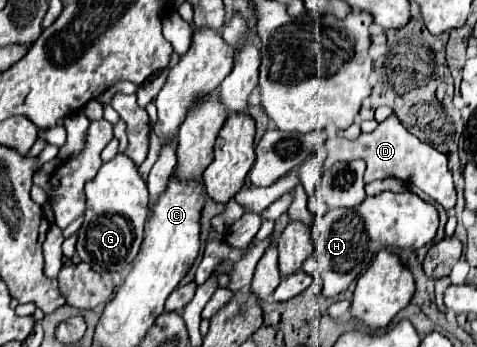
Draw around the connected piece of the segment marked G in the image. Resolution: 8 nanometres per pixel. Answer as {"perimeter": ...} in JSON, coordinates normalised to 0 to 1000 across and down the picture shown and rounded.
{"perimeter":[[[245,441],[233,464],[216,470],[203,493],[203,504],[178,533],[182,556],[182,608],[170,660],[161,666],[166,695],[161,695],[161,729],[170,752],[195,764],[208,787],[224,781],[258,781],[266,775],[279,746],[287,741],[300,695],[300,648],[308,637],[308,522],[291,499],[291,476],[283,476],[262,441]]]}

